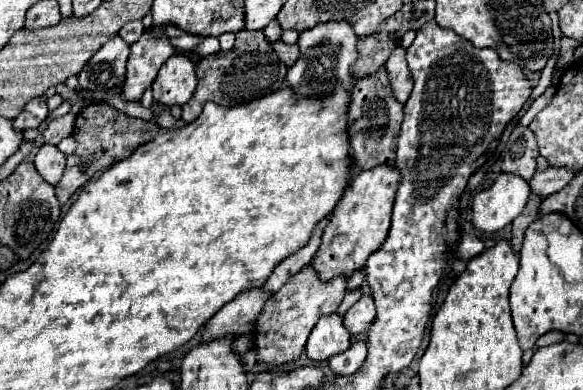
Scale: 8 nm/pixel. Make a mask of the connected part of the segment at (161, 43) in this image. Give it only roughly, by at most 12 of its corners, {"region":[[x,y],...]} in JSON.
{"region":[[146,29],[130,45],[122,87],[138,101],[174,53],[164,31]]}

